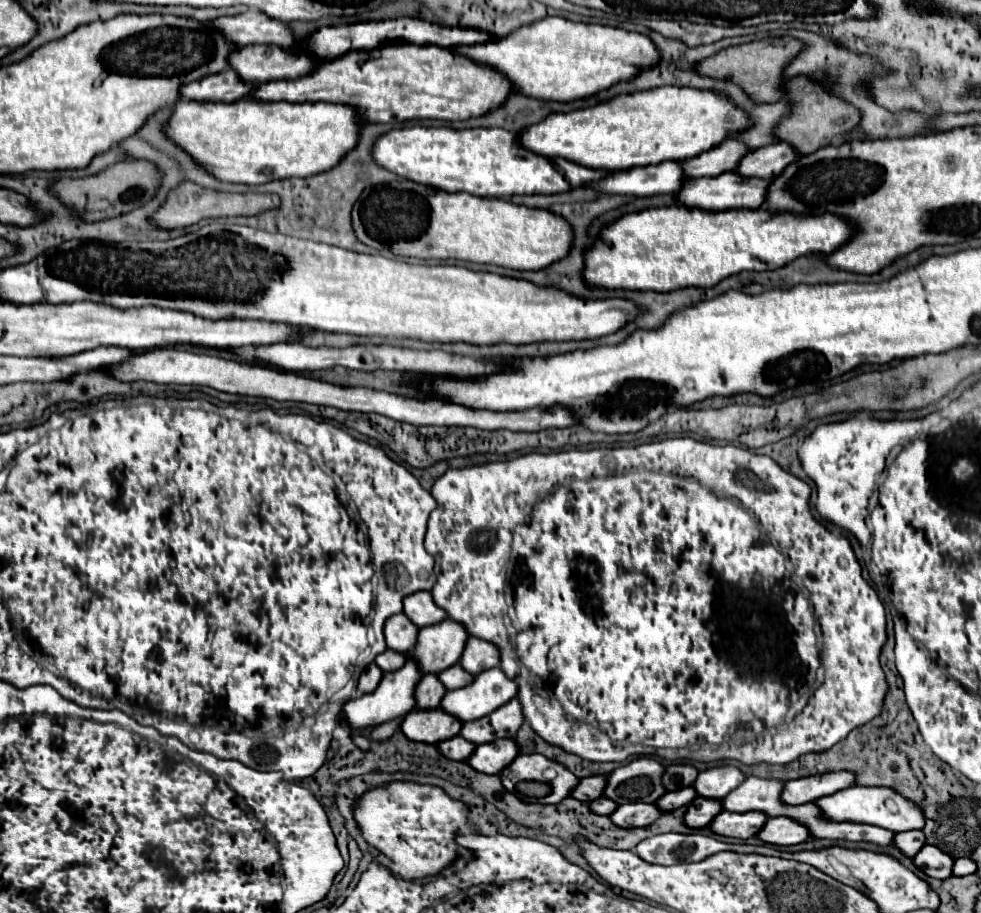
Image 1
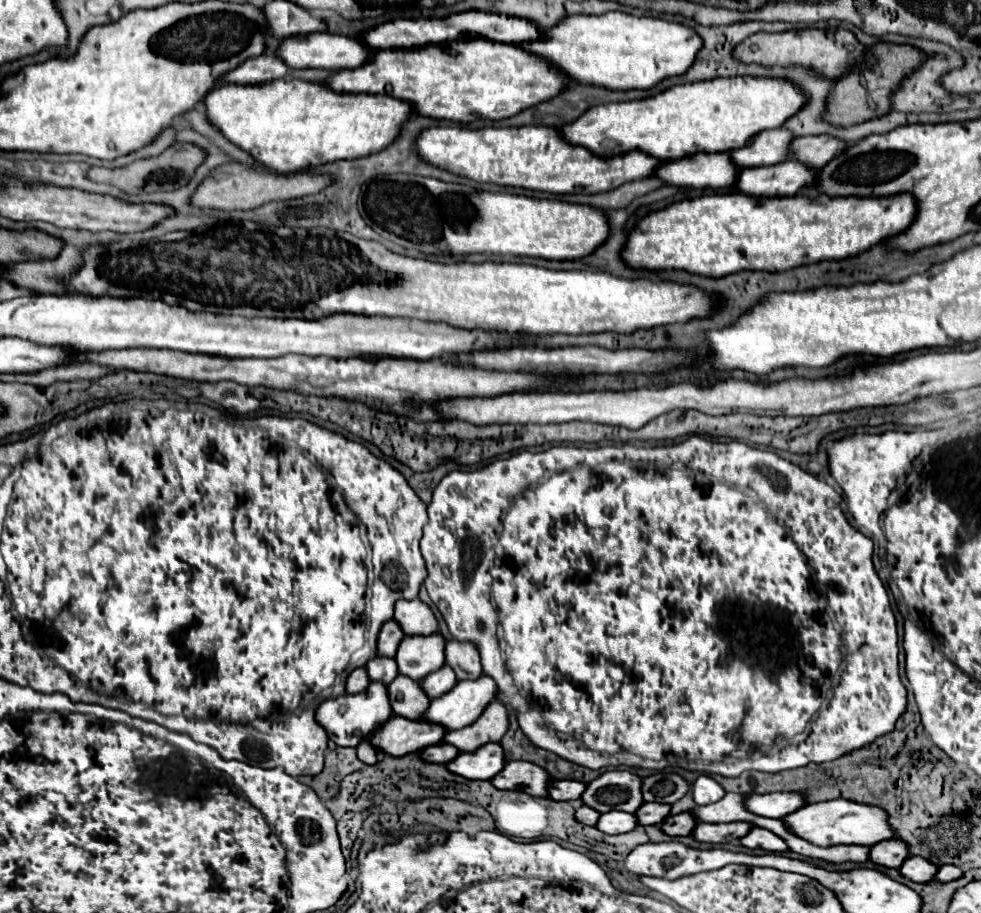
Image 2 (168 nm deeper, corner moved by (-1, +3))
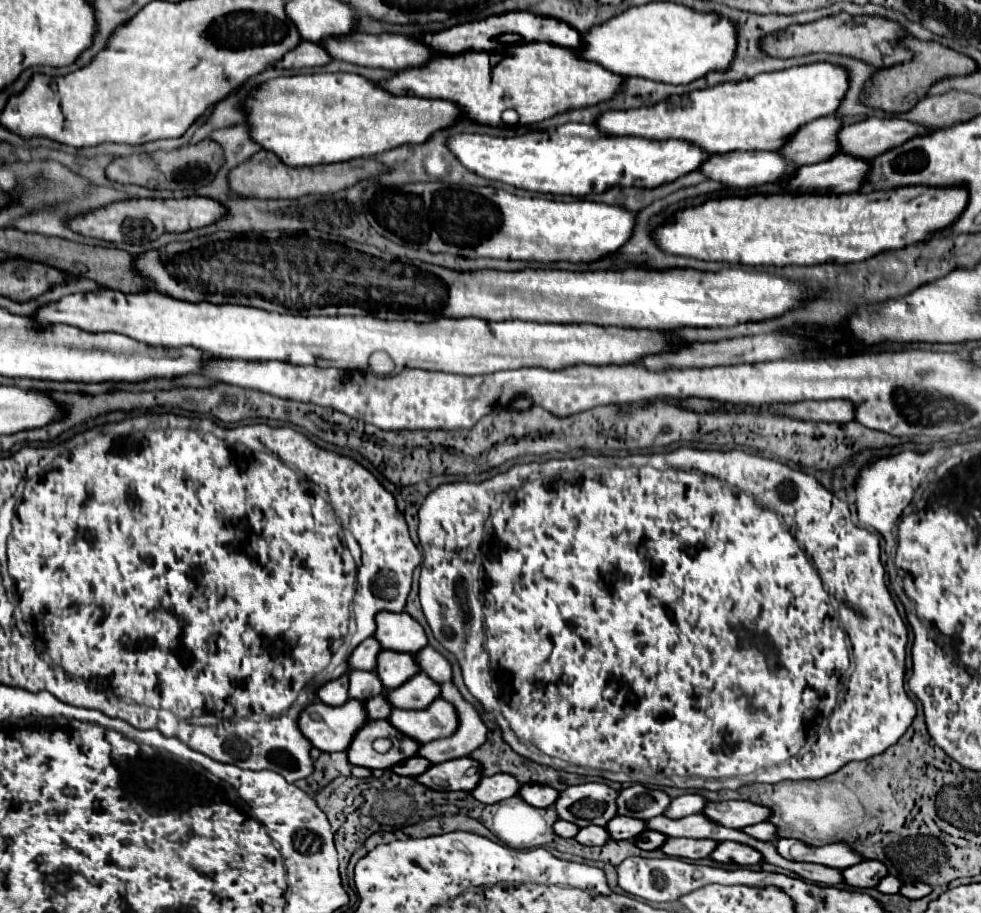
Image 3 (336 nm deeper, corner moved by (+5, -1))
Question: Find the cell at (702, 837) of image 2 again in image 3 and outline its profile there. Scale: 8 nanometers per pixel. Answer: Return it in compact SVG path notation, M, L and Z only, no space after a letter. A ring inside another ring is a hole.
M667 838L663 844L663 852L667 856L679 856L679 858L689 858L689 860L699 860L707 858L719 842L715 840L695 840L695 838Z

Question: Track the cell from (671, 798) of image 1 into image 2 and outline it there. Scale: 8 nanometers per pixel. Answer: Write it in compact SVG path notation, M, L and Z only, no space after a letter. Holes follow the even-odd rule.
M649 802L649 804L643 804L635 816L637 816L637 824L639 826L653 826L653 824L659 824L665 820L665 816L669 814L671 806L667 804L659 804L659 802Z

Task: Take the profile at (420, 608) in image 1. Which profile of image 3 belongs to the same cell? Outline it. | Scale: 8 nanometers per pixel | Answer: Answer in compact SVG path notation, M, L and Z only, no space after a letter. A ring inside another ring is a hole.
M379 612L375 622L375 638L385 650L415 654L427 646L427 636L421 624L407 612Z

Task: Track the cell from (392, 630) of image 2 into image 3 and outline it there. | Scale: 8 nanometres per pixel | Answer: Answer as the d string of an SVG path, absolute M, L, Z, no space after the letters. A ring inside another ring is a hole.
M369 636L367 640L363 640L351 654L349 664L351 670L373 670L377 664L377 656L381 652L381 644L377 642L375 636Z

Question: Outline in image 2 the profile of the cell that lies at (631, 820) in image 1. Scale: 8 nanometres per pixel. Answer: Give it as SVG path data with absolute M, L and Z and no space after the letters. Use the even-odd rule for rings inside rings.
M617 810L601 814L597 820L597 830L605 832L605 834L625 834L625 832L633 830L635 826L637 826L635 814L617 812Z

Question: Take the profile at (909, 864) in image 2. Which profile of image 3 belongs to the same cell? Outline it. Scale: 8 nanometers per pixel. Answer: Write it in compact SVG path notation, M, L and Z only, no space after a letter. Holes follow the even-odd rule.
M885 876L881 882L879 882L879 892L885 892L885 894L891 894L891 892L899 892L901 884L897 880L897 876Z

